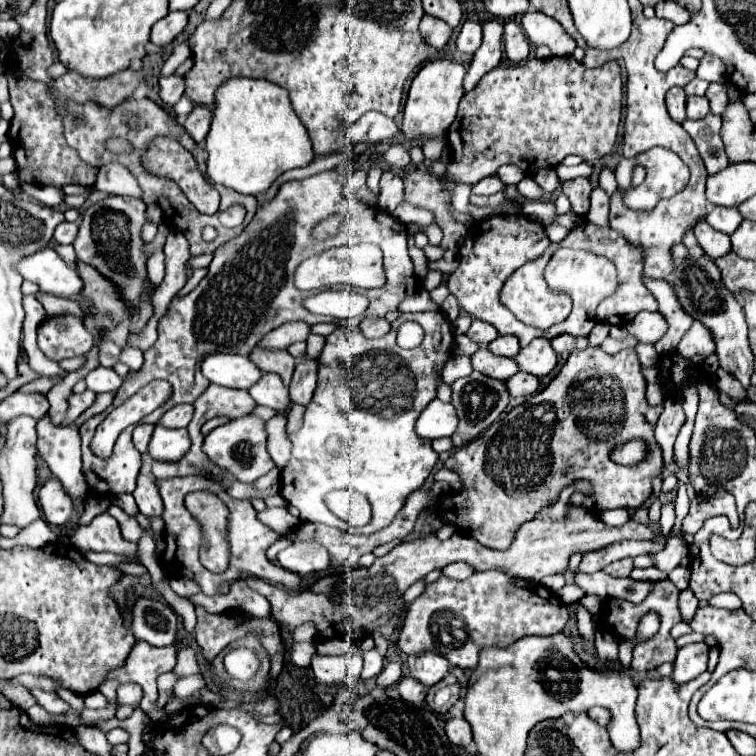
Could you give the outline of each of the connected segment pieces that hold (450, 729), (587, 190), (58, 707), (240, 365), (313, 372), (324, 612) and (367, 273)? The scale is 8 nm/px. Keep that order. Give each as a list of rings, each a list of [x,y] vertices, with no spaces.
[[[451,718],[445,726],[447,738],[457,746],[469,746],[471,744],[471,726],[465,718]]]
[[[575,178],[575,180],[563,182],[563,192],[571,200],[571,206],[577,214],[585,214],[589,210],[587,206],[589,206],[591,190],[593,190],[593,186],[587,178]]]
[[[31,690],[37,702],[51,714],[63,714],[69,710],[69,704],[63,702],[55,692],[43,692],[43,690]]]
[[[209,354],[201,372],[209,382],[225,388],[251,388],[261,378],[261,370],[241,354]]]
[[[303,358],[301,362],[297,362],[295,372],[293,372],[293,380],[289,384],[289,392],[291,392],[291,400],[299,402],[299,404],[309,404],[315,392],[315,382],[317,382],[317,358]]]
[[[559,500],[555,506],[549,506],[539,514],[539,518],[527,522],[521,526],[517,532],[515,542],[507,550],[493,550],[485,548],[475,538],[467,534],[455,532],[447,540],[437,540],[435,534],[427,538],[419,538],[413,542],[403,542],[395,546],[389,554],[377,558],[371,568],[359,568],[351,570],[345,574],[335,574],[335,576],[325,576],[319,582],[315,582],[309,590],[303,590],[299,594],[287,594],[281,586],[271,586],[270,583],[255,577],[246,578],[248,586],[256,589],[267,598],[273,606],[271,616],[279,622],[279,626],[287,628],[293,632],[303,622],[313,622],[317,626],[317,632],[321,638],[331,638],[331,634],[345,636],[351,640],[351,628],[357,628],[353,632],[353,640],[359,640],[367,634],[381,632],[385,638],[389,638],[395,628],[399,626],[401,612],[393,616],[393,620],[387,626],[377,628],[375,620],[389,612],[391,606],[395,606],[401,600],[401,594],[421,580],[425,574],[431,570],[441,570],[451,562],[467,562],[473,566],[473,570],[503,570],[505,574],[511,574],[513,578],[523,578],[523,580],[541,580],[543,576],[565,572],[569,556],[573,552],[593,552],[607,548],[615,542],[621,540],[651,540],[655,538],[655,530],[651,526],[639,524],[629,520],[627,524],[613,528],[605,526],[603,522],[597,522],[591,512],[583,508],[567,508],[567,502]]]
[[[355,244],[355,246],[341,246],[329,248],[319,256],[313,256],[299,264],[295,272],[295,286],[299,290],[317,290],[317,288],[331,288],[337,284],[347,282],[349,286],[359,288],[379,288],[385,282],[383,274],[383,256],[379,246],[375,244]]]

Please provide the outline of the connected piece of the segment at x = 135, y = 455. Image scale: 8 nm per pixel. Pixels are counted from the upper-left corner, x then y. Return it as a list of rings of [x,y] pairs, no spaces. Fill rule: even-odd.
[[[105,410],[105,412],[101,412],[101,414],[97,414],[97,416],[89,418],[89,420],[85,420],[83,426],[81,426],[81,438],[83,438],[83,474],[85,474],[87,484],[89,484],[89,476],[95,478],[93,488],[95,488],[97,492],[103,492],[103,494],[111,494],[111,492],[113,492],[113,494],[119,494],[119,492],[133,492],[133,490],[135,490],[135,480],[137,480],[139,468],[141,468],[141,454],[135,450],[135,446],[133,446],[133,442],[131,442],[133,426],[129,426],[129,428],[125,428],[125,430],[121,432],[121,436],[117,438],[115,450],[113,450],[113,454],[111,454],[109,458],[99,458],[99,456],[95,456],[95,454],[91,452],[91,448],[89,448],[93,430],[95,430],[97,424],[101,422],[101,418],[107,416],[107,412],[109,412],[109,410]]]

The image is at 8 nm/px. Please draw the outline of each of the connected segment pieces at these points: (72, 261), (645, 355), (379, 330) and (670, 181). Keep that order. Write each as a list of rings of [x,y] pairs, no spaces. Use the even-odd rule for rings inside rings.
[[[55,245],[56,252],[63,258],[67,264],[75,266],[77,264],[77,256],[72,245]]]
[[[638,343],[633,350],[637,352],[643,368],[653,368],[653,366],[655,366],[657,352],[655,352],[655,346],[653,346],[653,344]]]
[[[367,316],[361,324],[359,324],[361,332],[367,336],[367,338],[379,338],[383,334],[387,334],[387,330],[391,328],[389,322],[385,318],[375,318],[375,316]]]
[[[651,148],[649,152],[643,152],[641,156],[637,156],[637,160],[623,158],[615,168],[615,178],[617,178],[617,184],[625,190],[627,206],[631,206],[635,210],[643,210],[643,208],[653,208],[653,204],[657,204],[659,200],[675,196],[679,190],[683,190],[689,182],[689,170],[675,152],[671,152],[667,148]],[[635,164],[643,164],[647,168],[647,178],[641,186],[631,188],[629,180],[631,180],[631,170]]]

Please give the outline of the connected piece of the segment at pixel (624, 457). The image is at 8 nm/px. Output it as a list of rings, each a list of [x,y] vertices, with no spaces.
[[[631,440],[619,448],[615,448],[615,452],[611,454],[611,458],[617,462],[617,464],[625,464],[625,466],[631,466],[631,464],[637,464],[645,458],[647,454],[647,448],[645,448],[645,442],[643,440]]]

